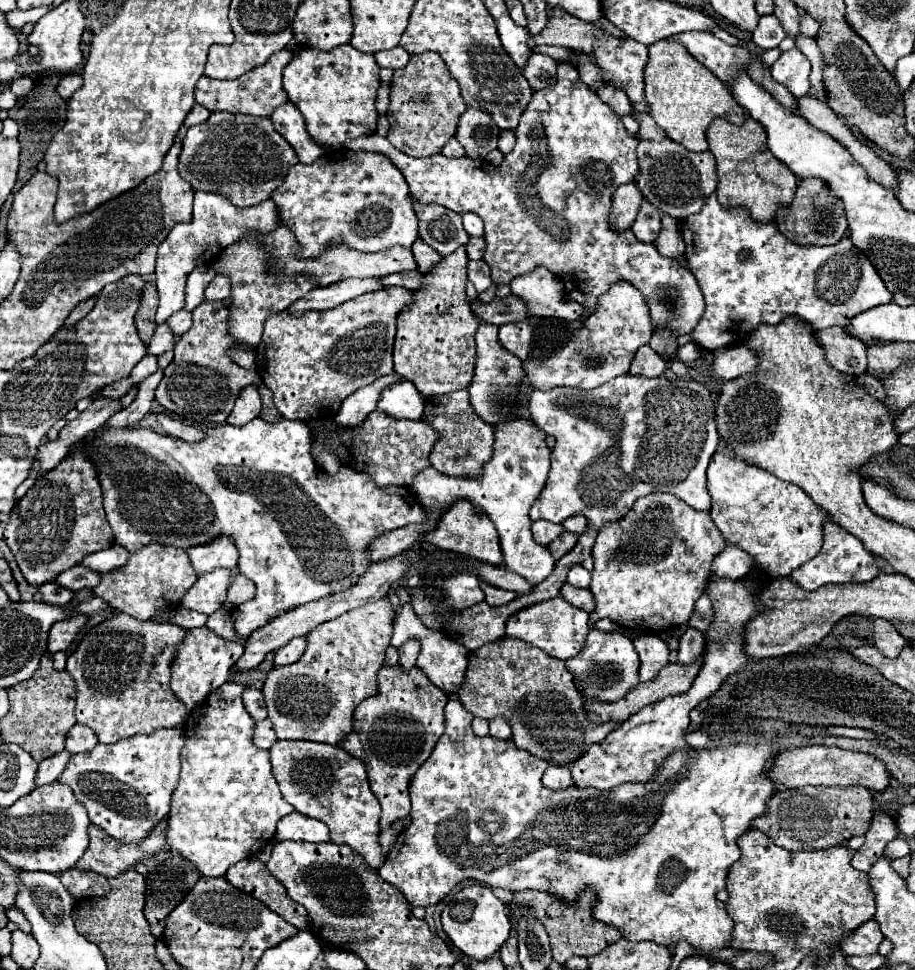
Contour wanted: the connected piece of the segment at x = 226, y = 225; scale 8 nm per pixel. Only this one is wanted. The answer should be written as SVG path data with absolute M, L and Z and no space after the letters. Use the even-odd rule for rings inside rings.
M196 191L193 200L192 221L176 224L166 239L159 245L156 261L156 287L160 303L156 311L156 323L164 323L172 313L184 309L186 279L196 265L212 263L224 247L236 243L248 231L274 231L280 227L278 209L272 199L258 203L256 207L236 207L222 195Z

